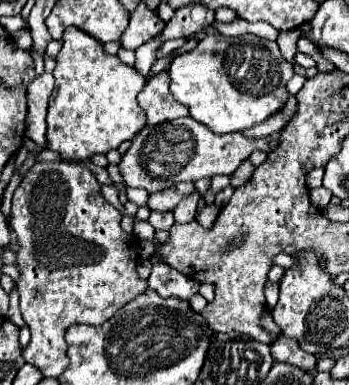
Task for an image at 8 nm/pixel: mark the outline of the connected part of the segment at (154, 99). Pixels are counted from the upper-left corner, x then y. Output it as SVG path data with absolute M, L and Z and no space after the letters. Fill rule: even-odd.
M163 71L153 81L147 81L145 89L137 95L139 107L145 109L147 125L159 125L189 115L189 109L173 99L169 91L169 75Z

